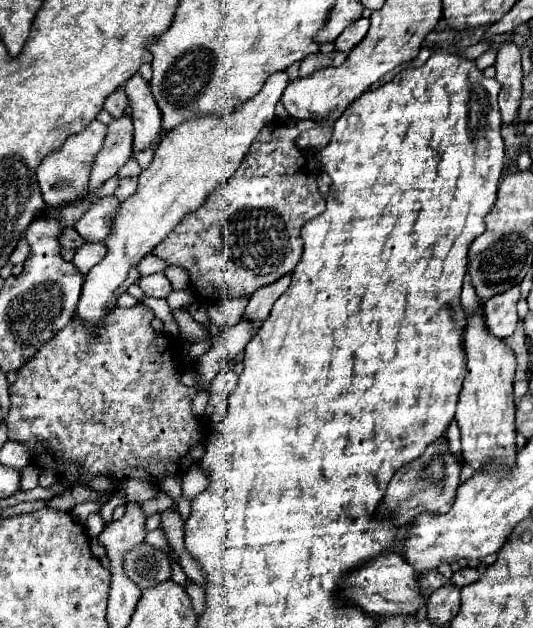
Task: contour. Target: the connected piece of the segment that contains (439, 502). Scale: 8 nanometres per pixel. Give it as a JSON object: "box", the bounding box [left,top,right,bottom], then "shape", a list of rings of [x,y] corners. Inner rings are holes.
{"box":[380,436,462,526],"shape":[[[446,436],[438,438],[436,442],[432,442],[428,448],[432,448],[434,454],[438,454],[444,462],[444,476],[434,482],[430,480],[430,462],[434,460],[434,456],[428,456],[424,460],[420,460],[422,464],[418,468],[400,468],[390,486],[388,486],[388,494],[384,496],[384,502],[380,504],[380,514],[396,514],[396,518],[400,518],[400,526],[406,524],[408,520],[416,518],[422,512],[436,512],[436,514],[444,514],[452,508],[454,500],[456,500],[456,490],[460,484],[460,470],[462,470],[462,460],[458,460],[452,452],[450,452],[450,442]]]}

